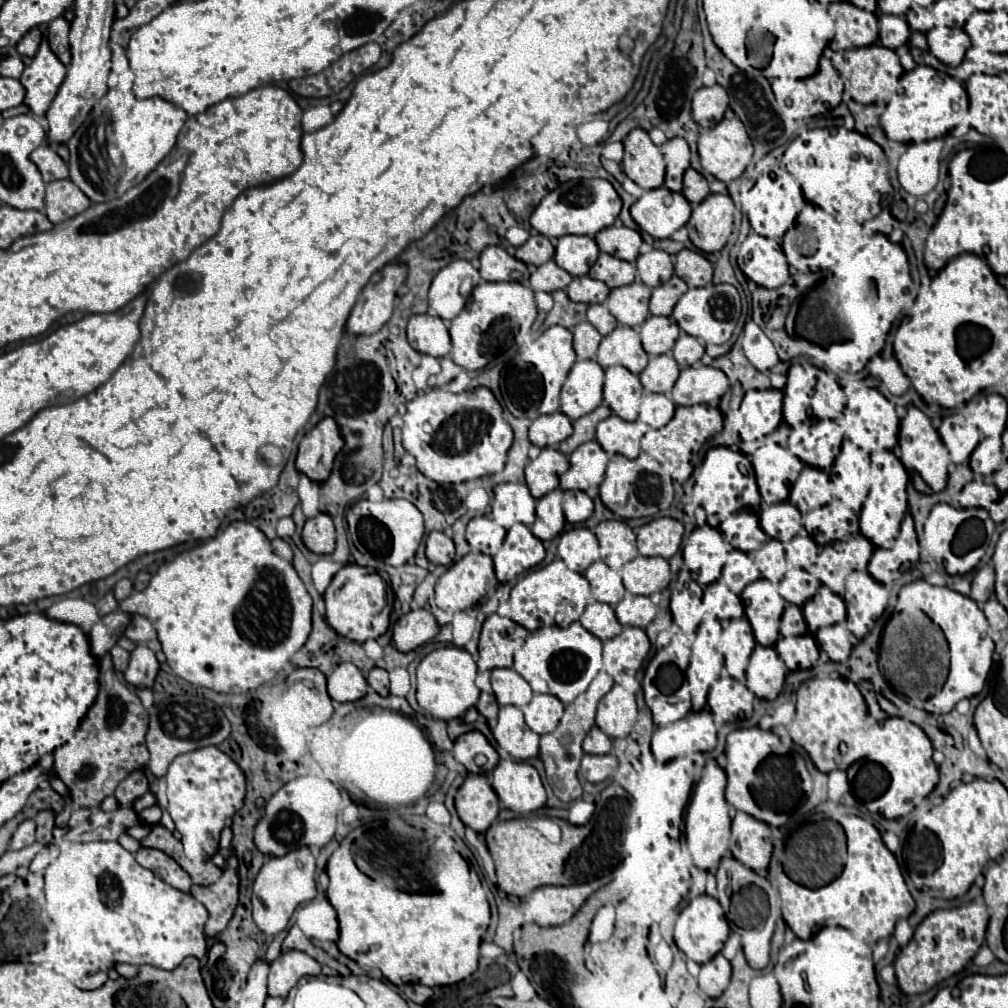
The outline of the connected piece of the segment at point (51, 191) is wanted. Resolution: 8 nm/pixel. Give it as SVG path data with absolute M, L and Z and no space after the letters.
M70 179L52 181L46 187L46 217L52 223L70 219L90 207L90 199L72 185Z

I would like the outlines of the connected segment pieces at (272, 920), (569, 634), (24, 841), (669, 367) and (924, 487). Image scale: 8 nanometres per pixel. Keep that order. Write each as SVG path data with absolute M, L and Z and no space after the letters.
M308 847L290 851L284 857L268 857L260 873L256 875L254 887L252 887L254 891L252 893L252 915L254 915L258 929L264 935L278 935L280 931L284 931L288 927L288 921L294 909L300 903L312 901L312 897L316 897L314 871L316 871L316 861Z
M578 621L566 629L556 625L542 627L530 633L524 645L516 651L512 669L530 683L534 693L550 693L562 703L570 703L588 689L590 681L602 669L602 641L588 633Z
M26 819L18 825L12 841L10 841L10 849L22 849L26 845L34 843L34 831L36 831L36 823L32 819Z
M672 345L672 351L664 353L664 355L648 356L649 363L640 373L640 383L642 383L644 391L670 395L670 391L678 379L678 373L680 373L680 369L674 361L674 345Z
M914 405L906 407L906 417L902 419L900 425L900 437L898 437L898 447L900 447L900 461L908 469L914 487L922 493L940 493L946 487L946 477L948 477L948 451L938 435L938 431L932 427L930 419Z

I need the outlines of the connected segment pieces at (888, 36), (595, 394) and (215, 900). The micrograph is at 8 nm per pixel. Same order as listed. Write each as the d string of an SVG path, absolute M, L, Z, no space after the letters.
M878 15L880 19L880 43L888 49L898 49L908 43L910 39L910 27L906 19L902 17L892 17L892 15Z
M576 361L560 393L560 407L570 419L592 413L602 403L604 369L596 361Z
M230 855L224 869L222 877L210 885L210 887L198 887L192 885L192 897L204 903L208 909L210 917L206 923L206 935L216 937L232 919L236 903L238 903L238 873L236 873L236 857Z

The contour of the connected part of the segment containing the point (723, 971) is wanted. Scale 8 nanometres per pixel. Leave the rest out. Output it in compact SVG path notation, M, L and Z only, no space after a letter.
M716 955L714 959L710 959L708 963L700 965L700 973L698 973L698 985L700 989L710 995L710 997L718 997L728 981L730 981L730 961L724 955Z

